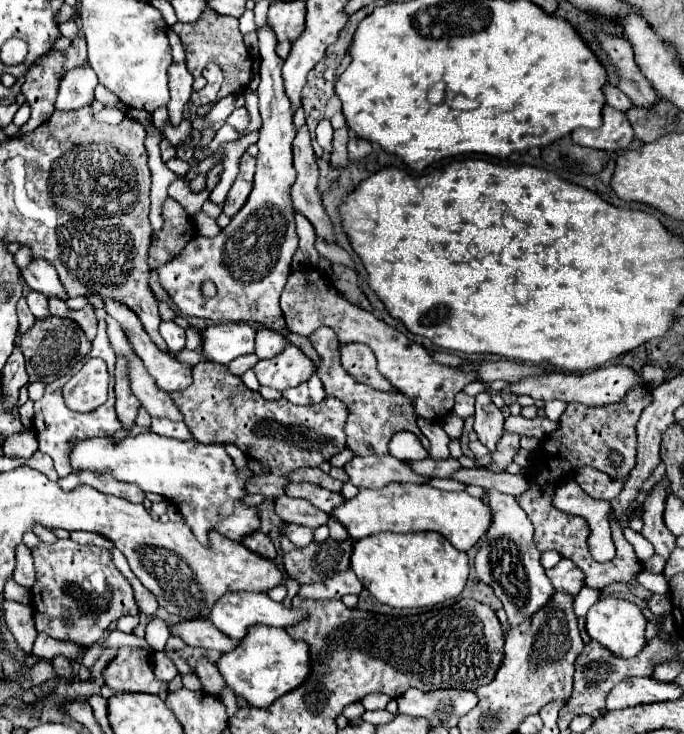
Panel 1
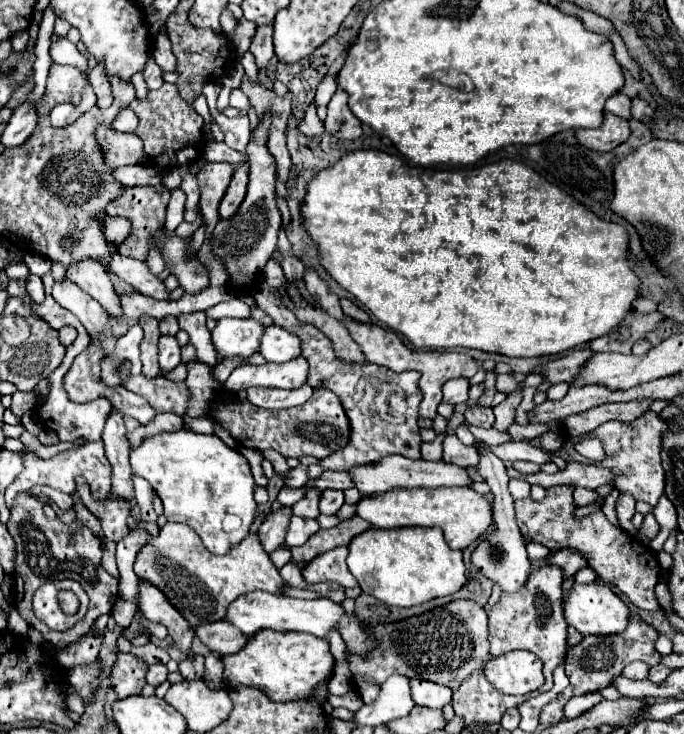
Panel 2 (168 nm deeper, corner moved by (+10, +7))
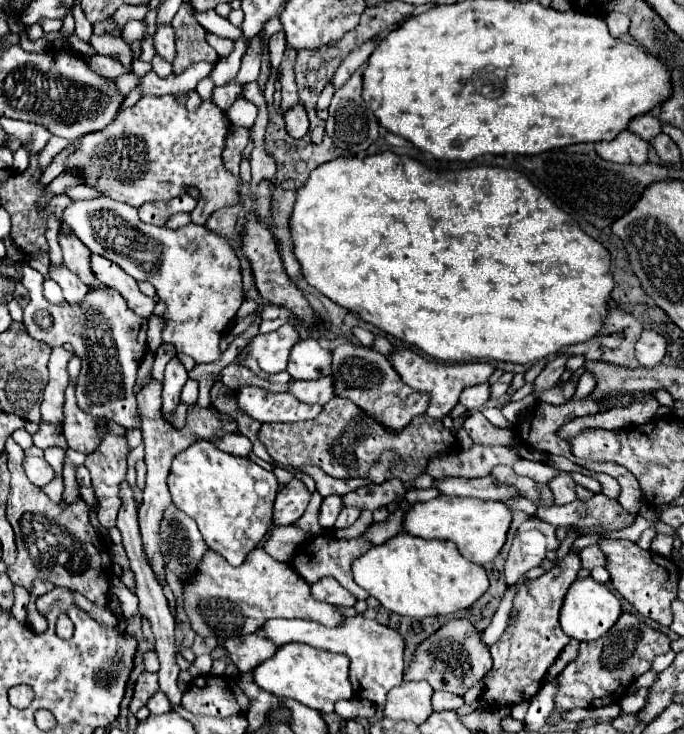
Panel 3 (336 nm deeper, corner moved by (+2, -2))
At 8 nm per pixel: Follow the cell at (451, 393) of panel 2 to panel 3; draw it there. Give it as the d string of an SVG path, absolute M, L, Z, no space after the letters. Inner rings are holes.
M484 383L484 385L474 385L474 387L466 387L462 393L460 393L460 403L468 409L468 411L474 411L474 409L482 409L486 403L488 403L488 395L490 395L490 385Z

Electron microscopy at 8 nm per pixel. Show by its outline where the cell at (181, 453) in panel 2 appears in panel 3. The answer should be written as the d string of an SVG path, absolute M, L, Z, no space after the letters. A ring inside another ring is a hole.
M196 441L174 457L168 489L174 505L196 521L206 545L230 565L240 565L268 533L278 481L250 457L224 453L210 441Z

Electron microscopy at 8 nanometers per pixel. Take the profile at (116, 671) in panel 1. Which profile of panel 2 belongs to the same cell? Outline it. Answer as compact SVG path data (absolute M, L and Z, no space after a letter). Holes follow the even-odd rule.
M118 654L118 660L112 668L112 686L118 698L128 698L140 694L146 684L146 662L134 654Z

